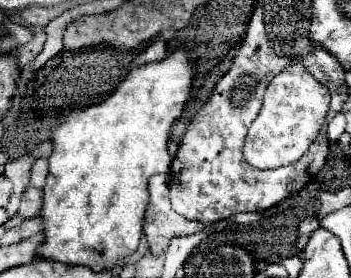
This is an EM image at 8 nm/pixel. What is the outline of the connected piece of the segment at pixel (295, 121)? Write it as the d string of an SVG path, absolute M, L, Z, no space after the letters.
M292 62L276 78L272 78L272 82L266 88L262 110L258 118L252 122L244 142L246 162L258 170L270 170L300 160L302 154L318 136L324 116L328 114L330 100L328 89L300 62Z

